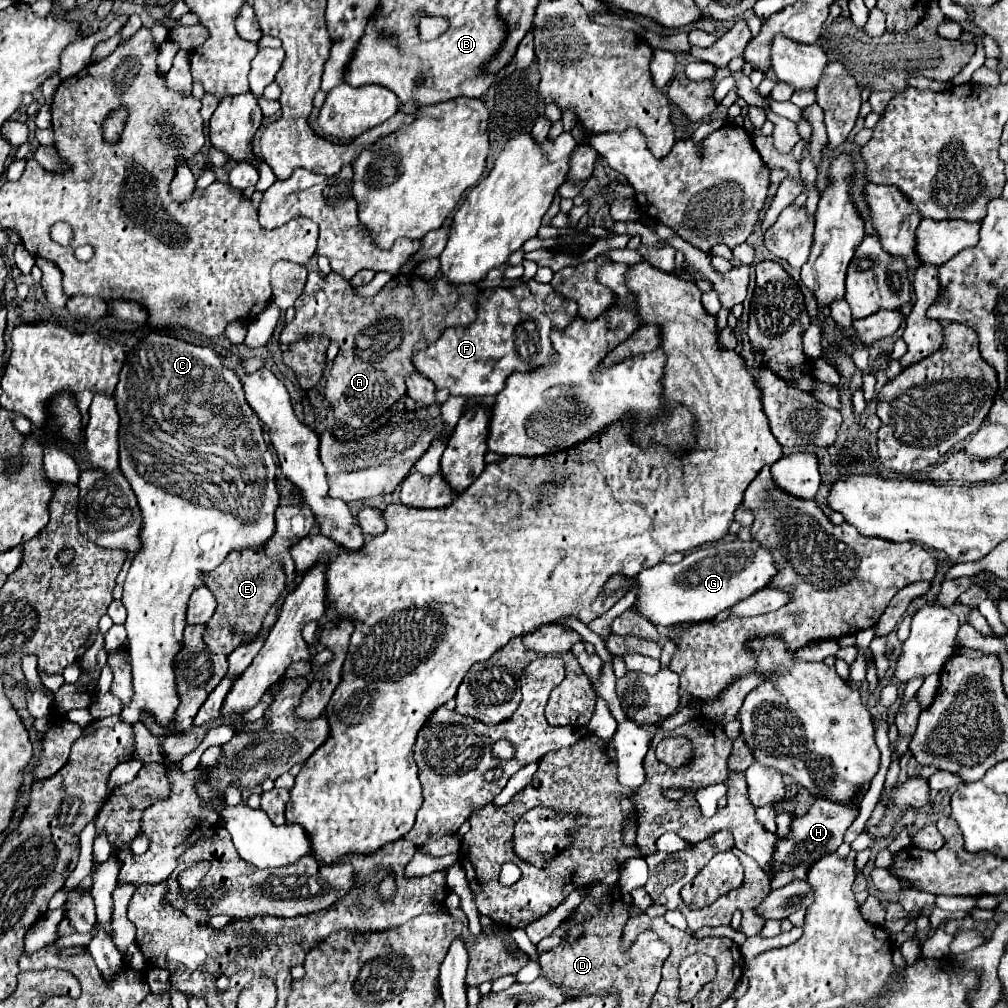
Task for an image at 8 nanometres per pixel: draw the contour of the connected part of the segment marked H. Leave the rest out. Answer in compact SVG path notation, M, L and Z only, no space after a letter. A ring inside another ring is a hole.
M817 798L811 810L793 820L793 828L787 840L777 842L777 854L773 856L773 874L771 874L771 888L781 888L791 880L801 880L809 872L809 866L817 862L817 858L835 852L837 846L843 842L845 830L853 824L859 816L859 802L831 802L825 798Z

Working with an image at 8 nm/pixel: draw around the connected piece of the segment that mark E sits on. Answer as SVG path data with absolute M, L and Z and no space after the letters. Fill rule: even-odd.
M235 550L229 552L221 566L205 574L205 586L217 600L215 614L205 624L205 644L207 648L211 648L211 652L229 656L235 648L239 648L239 644L243 644L243 640L255 640L259 630L263 628L269 606L273 606L273 602L285 588L283 562L277 558L269 558L263 550ZM233 630L237 632L233 634Z

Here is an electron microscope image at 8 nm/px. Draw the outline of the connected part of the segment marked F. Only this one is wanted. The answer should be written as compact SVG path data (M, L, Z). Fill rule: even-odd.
M531 280L525 284L517 284L513 288L481 290L477 296L477 320L469 326L445 328L443 334L433 344L429 344L425 350L419 350L417 354L413 354L413 364L417 370L421 370L421 374L425 374L435 384L435 388L447 388L451 394L463 394L463 396L471 396L471 398L499 394L505 388L505 380L515 370L531 370L531 368L537 368L537 366L549 362L549 358L553 356L553 346L549 342L549 332L553 330L551 316L559 314L559 312L569 314L569 320L575 318L577 302L557 294L551 288L551 284L539 284L539 282ZM531 296L535 296L537 310L531 314L525 314L525 312L521 312L521 302Z

